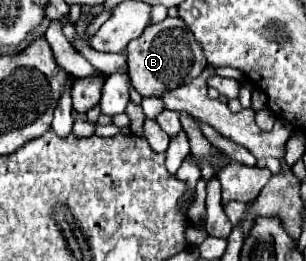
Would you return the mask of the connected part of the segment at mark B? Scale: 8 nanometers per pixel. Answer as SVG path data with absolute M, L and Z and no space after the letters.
M165 18L159 24L147 26L139 38L129 42L127 60L131 84L143 98L157 98L157 94L165 94L165 90L175 90L177 86L189 84L207 66L201 46L181 18Z

